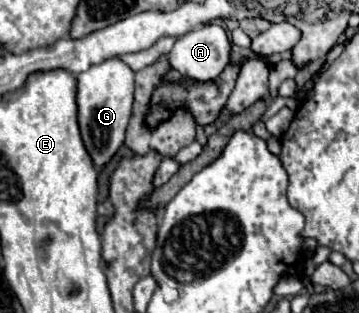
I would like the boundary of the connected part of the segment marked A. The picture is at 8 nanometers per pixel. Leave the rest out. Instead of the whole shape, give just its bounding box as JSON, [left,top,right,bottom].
[167,24,231,82]

